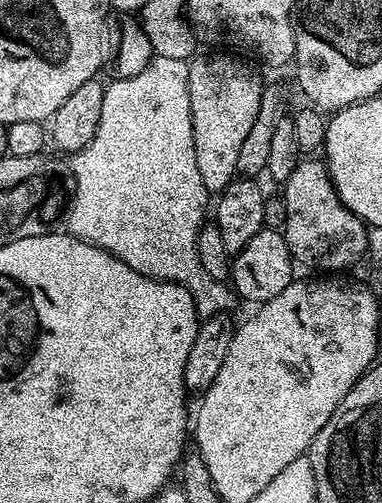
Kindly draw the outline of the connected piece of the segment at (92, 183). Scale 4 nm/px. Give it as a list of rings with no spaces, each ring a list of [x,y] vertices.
[[[155,56],[139,76],[119,78],[105,86],[99,128],[91,144],[71,158],[73,192],[67,206],[67,230],[73,237],[117,255],[123,264],[135,268],[135,272],[143,276],[187,288],[195,300],[198,315],[207,319],[232,311],[232,306],[238,305],[239,299],[236,290],[225,282],[214,280],[204,270],[203,264],[199,264],[197,233],[206,225],[205,209],[208,206],[210,209],[211,193],[204,186],[196,164],[188,70],[189,62],[186,60]]]

